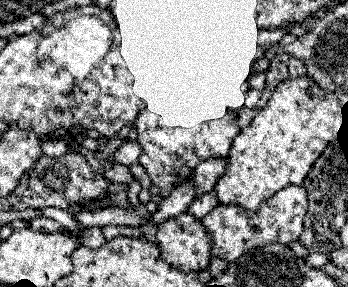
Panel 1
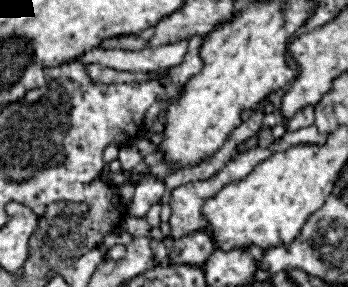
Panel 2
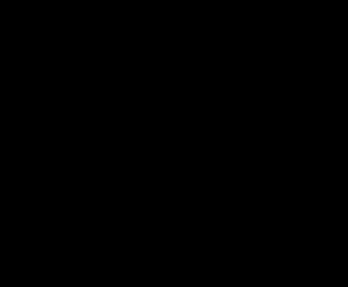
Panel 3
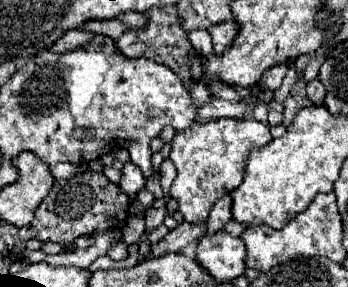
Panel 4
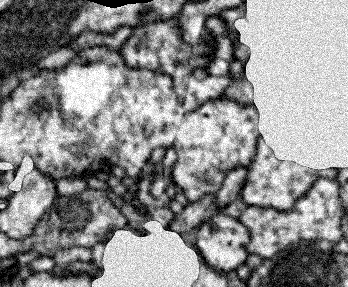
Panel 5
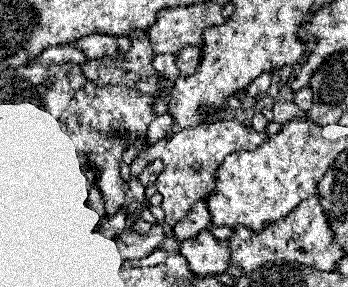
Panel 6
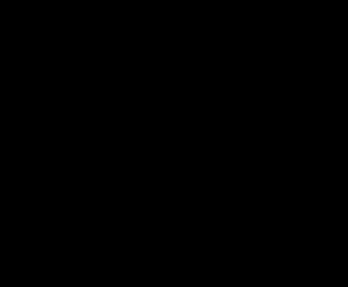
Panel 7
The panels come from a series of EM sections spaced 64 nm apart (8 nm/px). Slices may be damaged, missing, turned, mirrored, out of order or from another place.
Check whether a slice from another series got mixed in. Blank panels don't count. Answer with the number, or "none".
none

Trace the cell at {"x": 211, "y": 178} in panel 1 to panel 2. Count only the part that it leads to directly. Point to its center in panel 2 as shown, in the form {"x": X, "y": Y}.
{"x": 194, "y": 248}

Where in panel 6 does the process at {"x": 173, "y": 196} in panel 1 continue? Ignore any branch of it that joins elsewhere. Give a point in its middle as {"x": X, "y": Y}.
{"x": 130, "y": 246}

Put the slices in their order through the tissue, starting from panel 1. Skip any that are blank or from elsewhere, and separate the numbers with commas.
1, 5, 4, 6, 2

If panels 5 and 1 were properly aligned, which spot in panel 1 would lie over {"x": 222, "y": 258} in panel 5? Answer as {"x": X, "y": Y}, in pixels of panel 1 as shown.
{"x": 187, "y": 257}

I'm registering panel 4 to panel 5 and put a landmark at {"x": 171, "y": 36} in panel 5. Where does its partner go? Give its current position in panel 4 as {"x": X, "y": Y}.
{"x": 175, "y": 21}

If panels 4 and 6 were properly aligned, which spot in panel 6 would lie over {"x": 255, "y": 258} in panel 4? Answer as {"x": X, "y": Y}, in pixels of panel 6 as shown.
{"x": 235, "y": 257}

